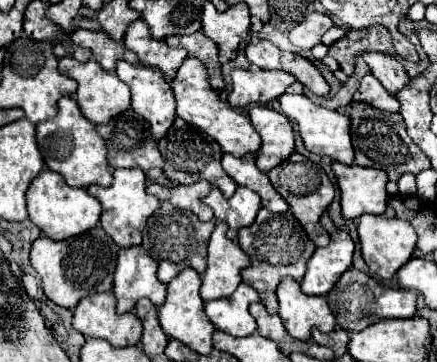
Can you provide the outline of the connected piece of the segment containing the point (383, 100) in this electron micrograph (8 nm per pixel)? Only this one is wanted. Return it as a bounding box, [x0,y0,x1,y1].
[354,74,400,112]

